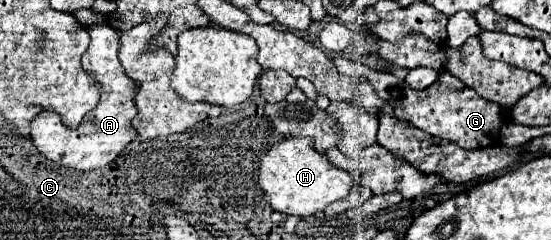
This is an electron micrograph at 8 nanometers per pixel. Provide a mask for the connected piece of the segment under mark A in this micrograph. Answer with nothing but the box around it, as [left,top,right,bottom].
[31,23,137,171]

